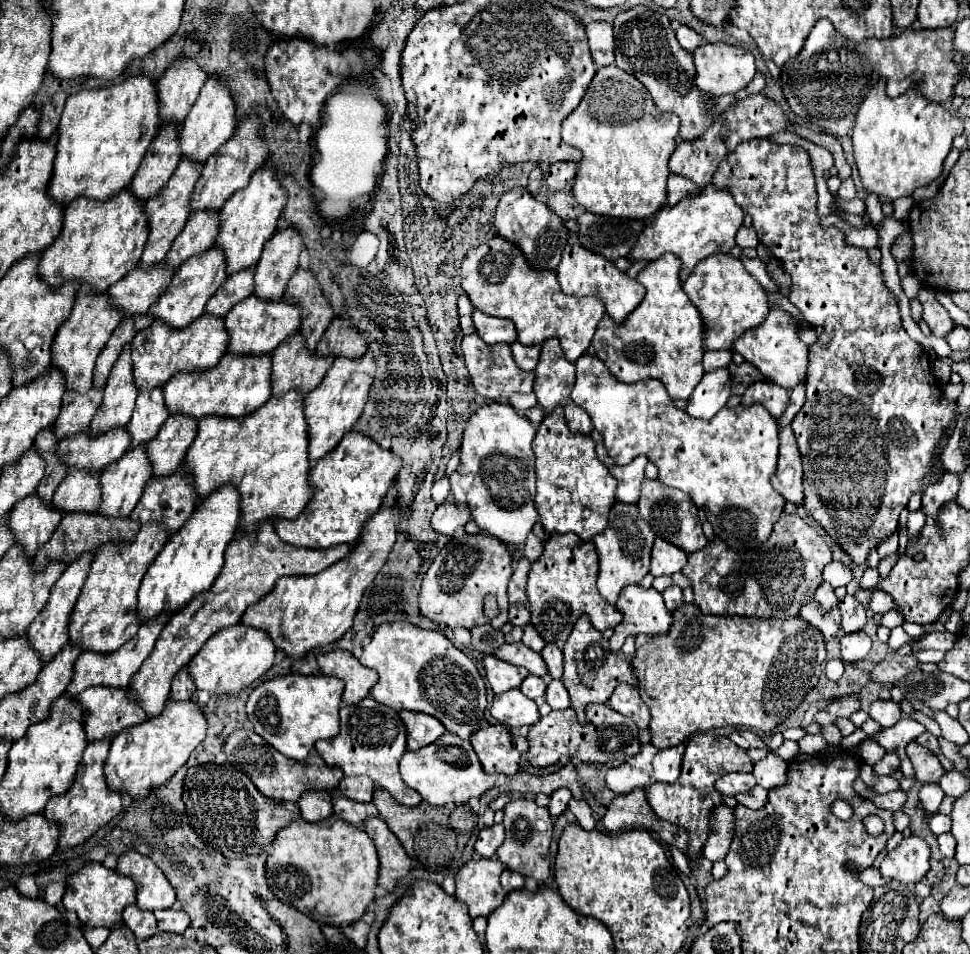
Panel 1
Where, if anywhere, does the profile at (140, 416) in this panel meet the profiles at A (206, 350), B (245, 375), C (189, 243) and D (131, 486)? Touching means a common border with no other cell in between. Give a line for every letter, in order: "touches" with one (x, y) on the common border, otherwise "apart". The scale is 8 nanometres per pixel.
A: touches (149, 390)
B: touches (164, 402)
C: apart
D: touches (136, 447)

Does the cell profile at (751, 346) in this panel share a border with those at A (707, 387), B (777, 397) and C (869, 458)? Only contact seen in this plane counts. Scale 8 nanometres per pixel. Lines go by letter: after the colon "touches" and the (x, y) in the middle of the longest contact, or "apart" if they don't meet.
A: apart
B: touches (777, 384)
C: touches (807, 364)

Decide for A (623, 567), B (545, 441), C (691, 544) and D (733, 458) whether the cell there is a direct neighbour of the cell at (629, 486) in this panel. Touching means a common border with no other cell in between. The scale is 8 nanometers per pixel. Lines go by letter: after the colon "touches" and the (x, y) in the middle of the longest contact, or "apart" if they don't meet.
A: touches (625, 502)
B: touches (616, 481)
C: touches (639, 490)
D: touches (633, 459)

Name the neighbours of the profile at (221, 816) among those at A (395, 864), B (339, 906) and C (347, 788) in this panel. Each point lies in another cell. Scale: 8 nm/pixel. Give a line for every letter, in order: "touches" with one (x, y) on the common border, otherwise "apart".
A: apart
B: touches (278, 832)
C: apart

